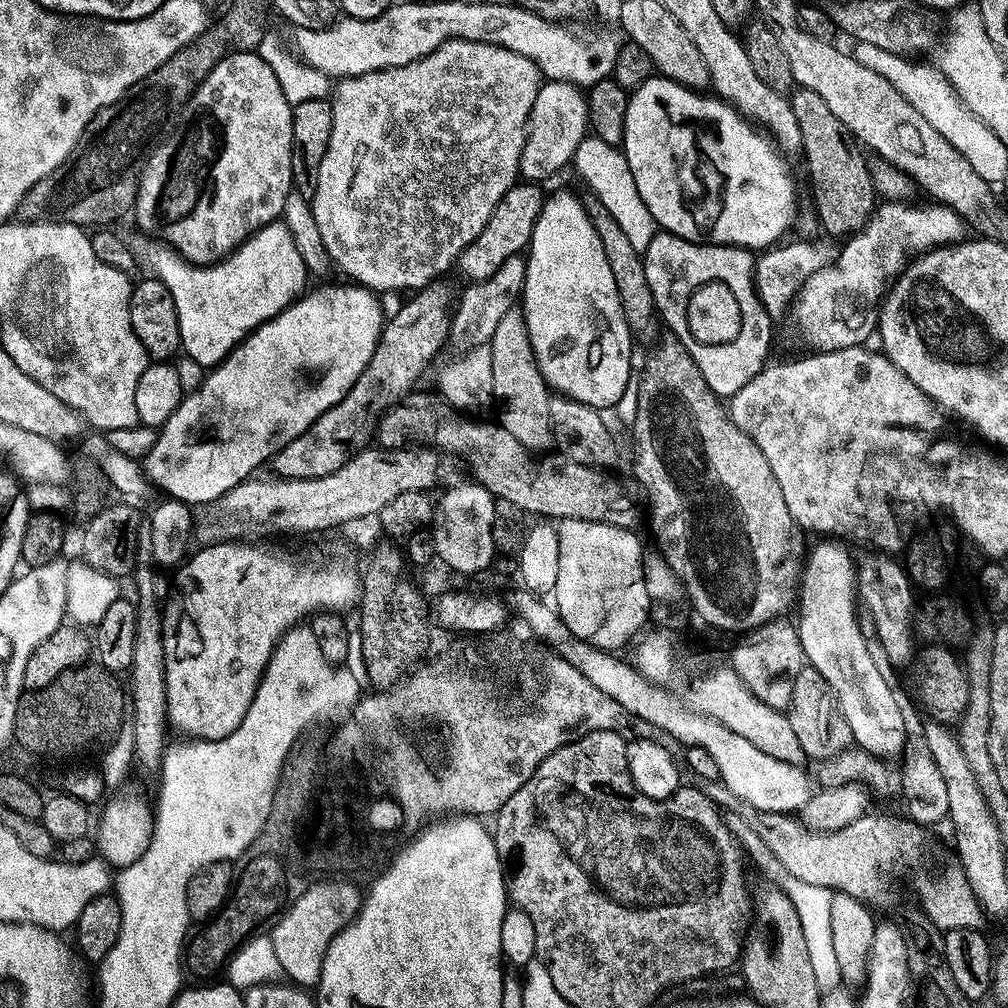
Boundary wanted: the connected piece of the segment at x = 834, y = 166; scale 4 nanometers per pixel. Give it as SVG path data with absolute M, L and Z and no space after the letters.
M793 87L790 101L798 130L802 130L802 157L812 175L812 192L816 195L816 212L820 215L821 226L832 238L844 238L859 232L878 203L870 164L864 161L861 145L848 133L846 126L838 122L838 117L830 111L830 106L826 106L826 101L814 94L814 90Z

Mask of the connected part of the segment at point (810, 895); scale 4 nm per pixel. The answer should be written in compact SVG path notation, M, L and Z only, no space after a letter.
M757 829L748 830L740 836L741 845L748 853L749 859L760 868L764 868L771 883L777 884L787 895L794 905L794 910L798 913L798 920L802 925L805 935L806 950L809 951L810 964L814 969L814 976L818 980L821 991L831 991L839 985L841 981L838 962L832 947L832 929L830 925L830 902L833 891L826 886L803 882L802 879L790 874L782 862L774 856L766 842L762 839Z

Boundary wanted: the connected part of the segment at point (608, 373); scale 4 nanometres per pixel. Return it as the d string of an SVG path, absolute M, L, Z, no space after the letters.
M556 192L548 201L543 201L539 205L530 247L526 252L526 261L527 268L525 270L525 282L522 293L522 311L524 313L524 321L528 327L528 333L530 334L532 349L536 355L540 373L544 376L544 381L548 383L549 389L555 390L559 395L569 396L572 400L588 404L591 408L611 409L619 402L622 394L630 386L631 380L628 379L632 376L632 348L634 349L634 341L632 332L628 329L624 311L620 305L618 290L614 286L614 274L610 274L610 262L606 258L604 247L596 233L596 227L592 225L592 220L588 217L588 210L583 199L580 201L572 192Z

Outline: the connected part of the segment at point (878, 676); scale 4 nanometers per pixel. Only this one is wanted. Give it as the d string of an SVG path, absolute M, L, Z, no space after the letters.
M820 544L813 552L811 549L807 553L798 591L798 631L804 658L810 668L824 679L821 681L826 687L833 691L855 743L881 758L899 757L909 743L904 712L868 649L869 641L858 632L858 622L855 621L858 593L855 587L853 557L848 557L838 545Z

